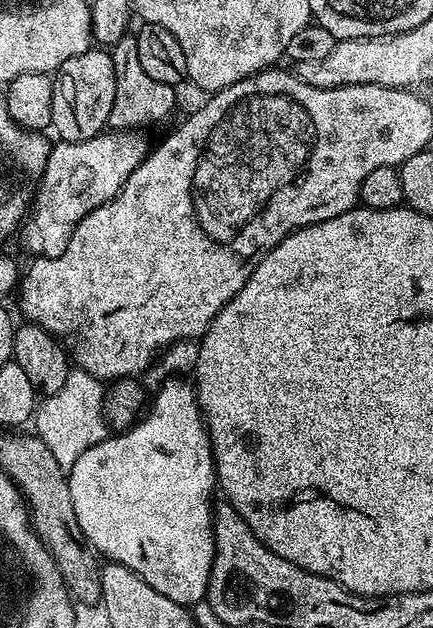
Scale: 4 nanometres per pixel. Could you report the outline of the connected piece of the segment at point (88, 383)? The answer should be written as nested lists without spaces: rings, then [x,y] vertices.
[[[73,367],[67,375],[66,384],[55,394],[46,396],[36,408],[33,418],[36,434],[47,445],[61,468],[68,469],[91,446],[105,439],[109,433],[104,418],[104,392],[102,380],[85,370]]]

